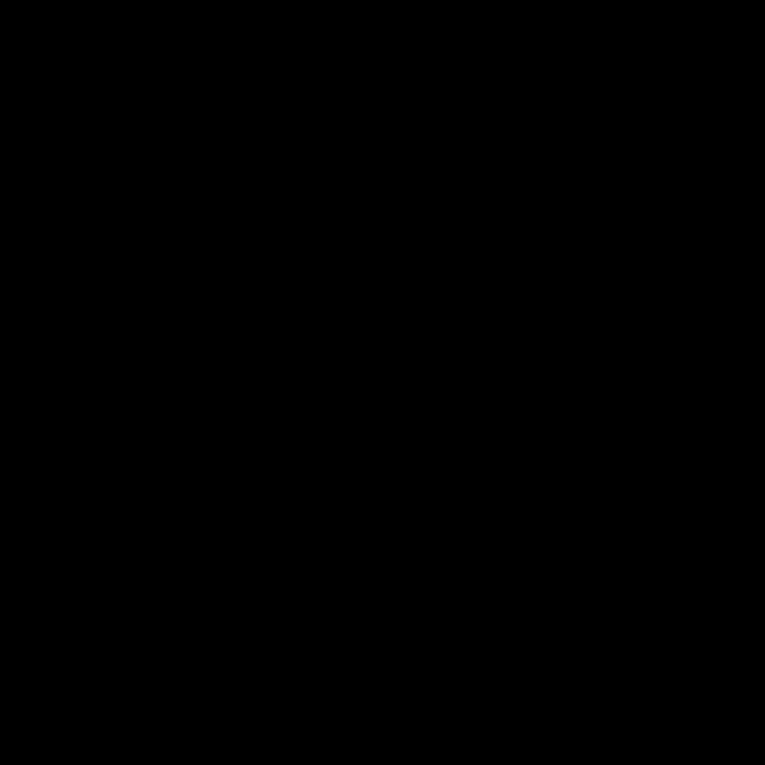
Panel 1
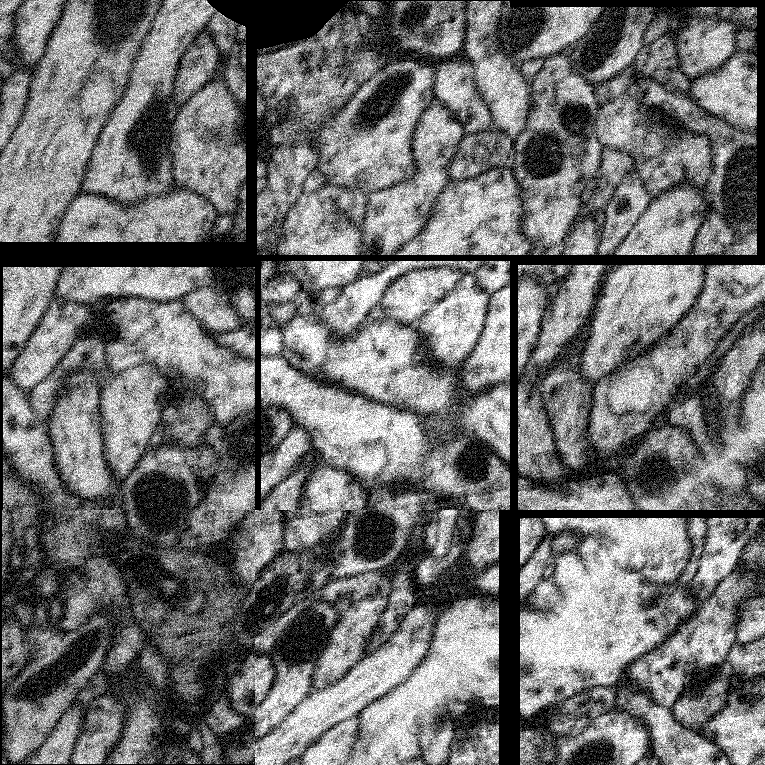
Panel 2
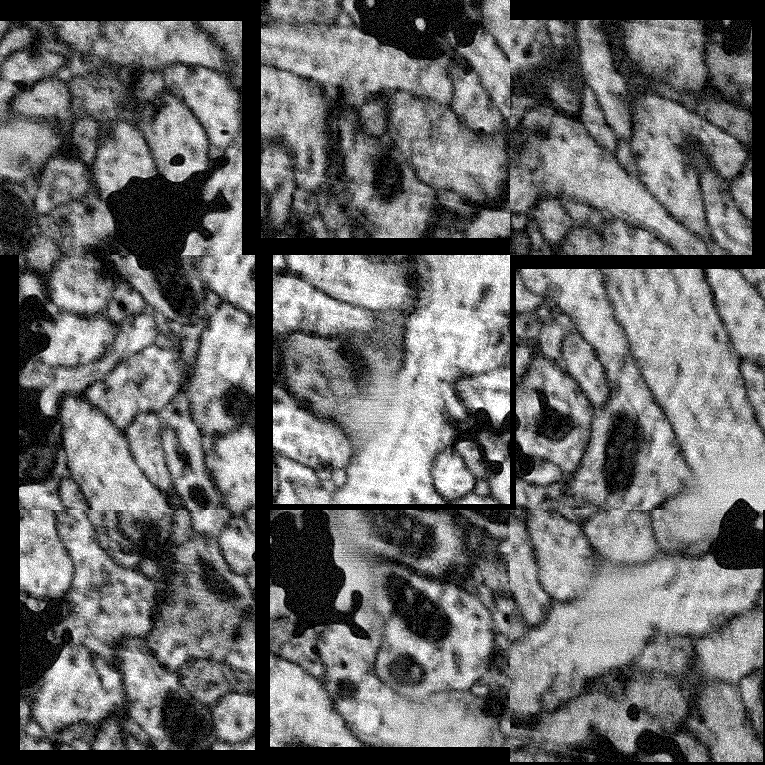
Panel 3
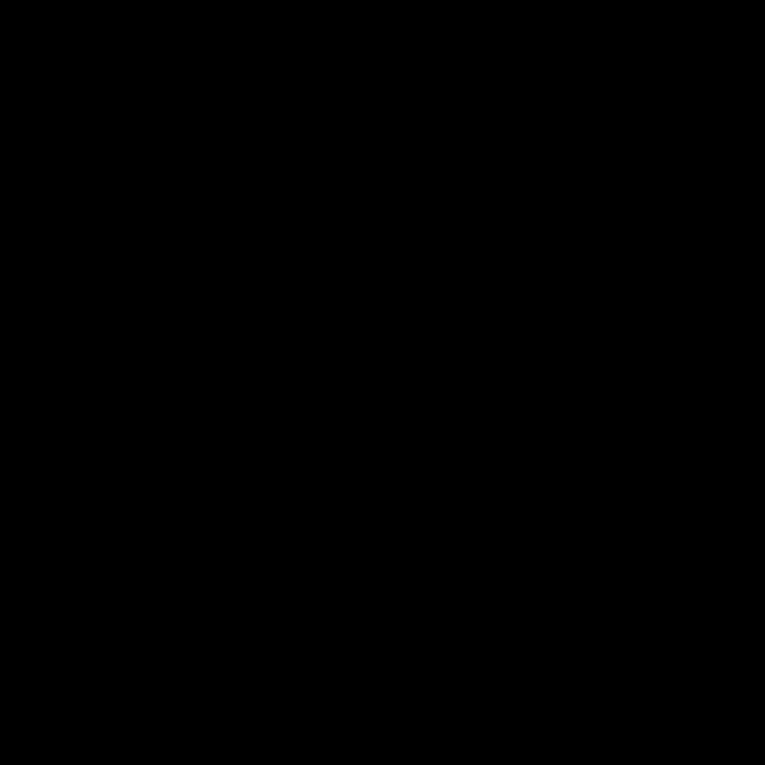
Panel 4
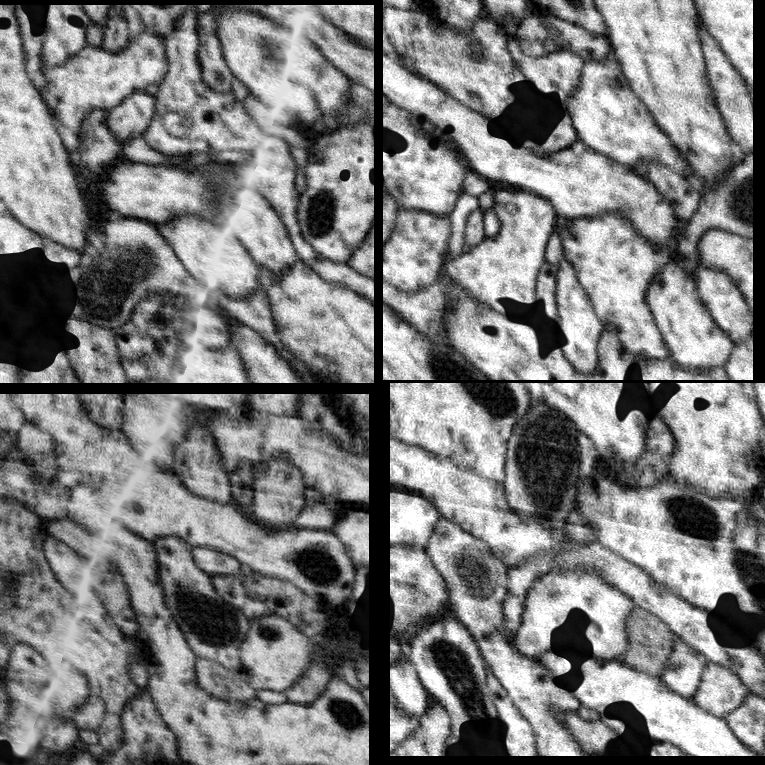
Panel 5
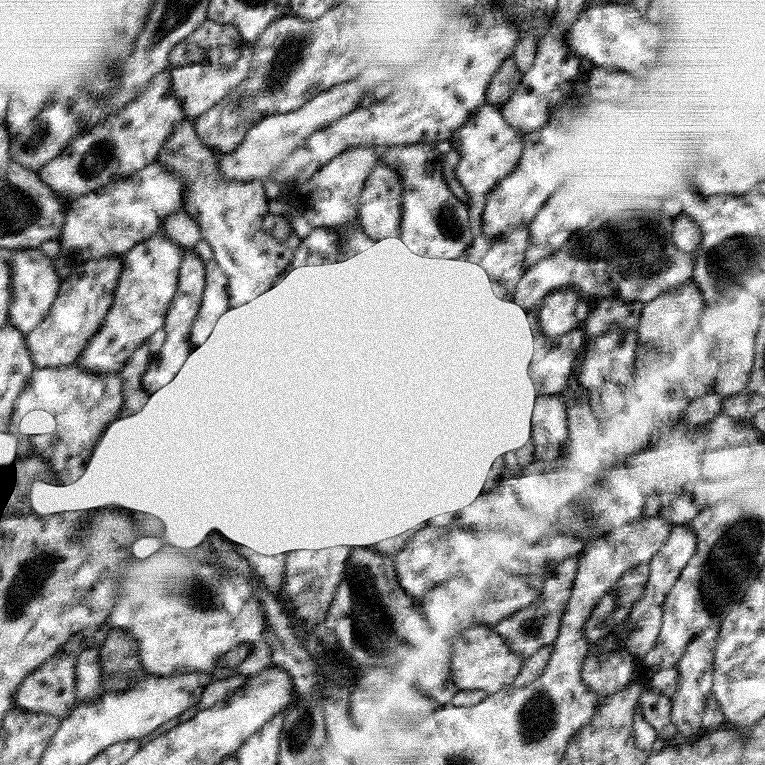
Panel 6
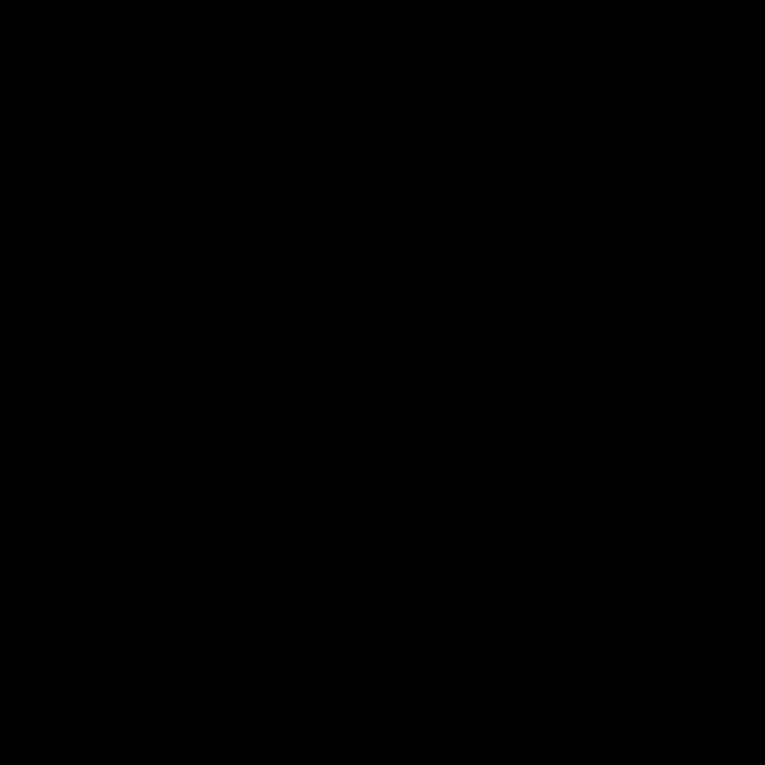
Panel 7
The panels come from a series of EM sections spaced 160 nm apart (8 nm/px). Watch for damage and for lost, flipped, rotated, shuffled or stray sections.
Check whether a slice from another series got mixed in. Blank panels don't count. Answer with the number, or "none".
none

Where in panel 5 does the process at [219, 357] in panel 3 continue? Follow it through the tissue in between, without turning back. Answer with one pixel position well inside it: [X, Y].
[215, 72]

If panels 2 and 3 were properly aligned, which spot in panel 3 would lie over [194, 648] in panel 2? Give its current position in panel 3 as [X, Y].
[341, 396]

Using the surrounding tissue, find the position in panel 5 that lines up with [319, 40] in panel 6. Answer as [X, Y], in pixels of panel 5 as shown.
[442, 36]

